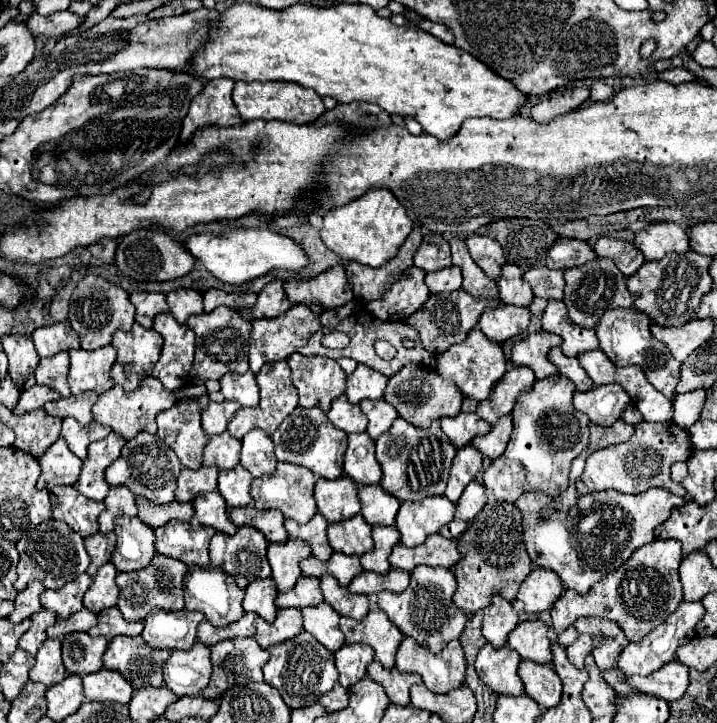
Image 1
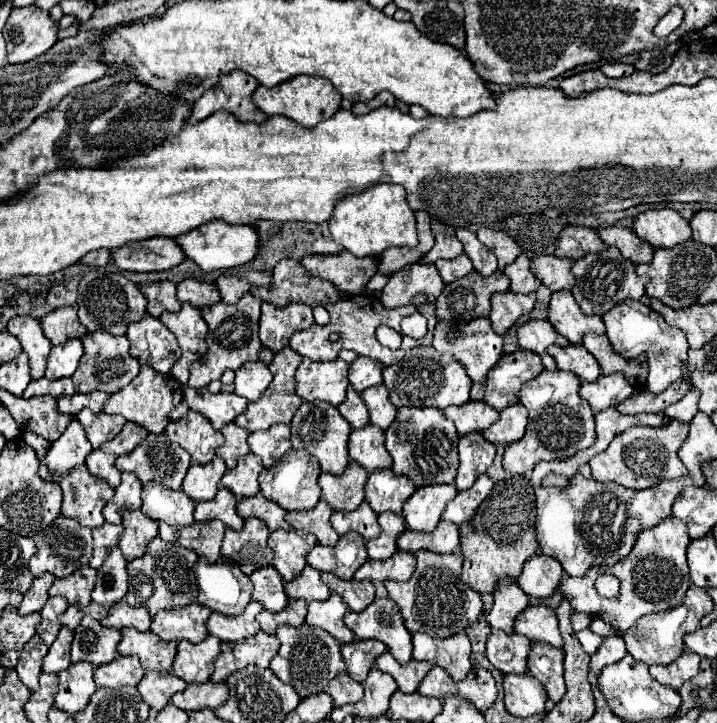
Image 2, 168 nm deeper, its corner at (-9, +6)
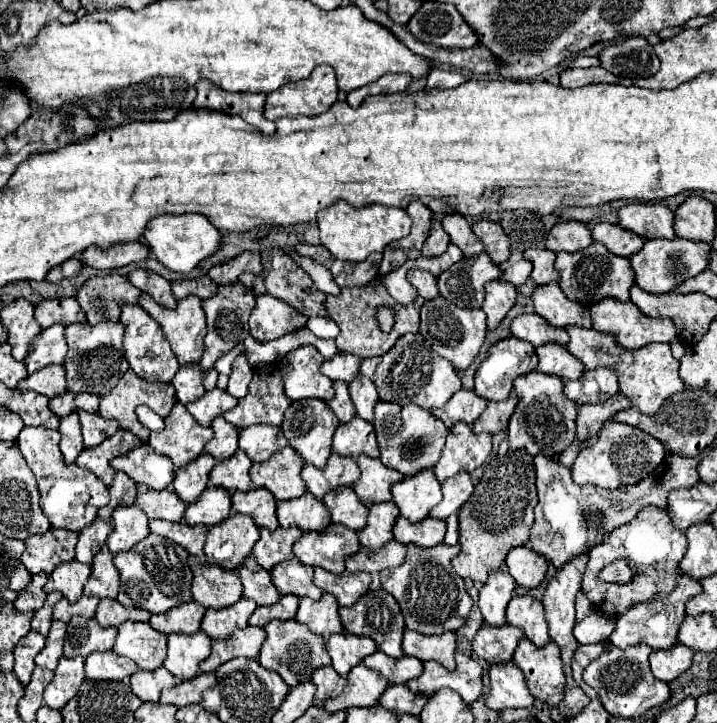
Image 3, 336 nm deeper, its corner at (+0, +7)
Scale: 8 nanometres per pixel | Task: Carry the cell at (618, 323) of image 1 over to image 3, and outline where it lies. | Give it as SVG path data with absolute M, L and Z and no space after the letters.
M607 297L605 301L599 301L597 305L591 307L591 319L593 319L593 329L595 331L613 335L617 339L617 343L621 347L625 347L625 349L643 347L643 345L649 345L649 343L671 343L675 339L675 325L673 325L673 321L647 317L631 301L621 303L621 301L613 301L613 299Z

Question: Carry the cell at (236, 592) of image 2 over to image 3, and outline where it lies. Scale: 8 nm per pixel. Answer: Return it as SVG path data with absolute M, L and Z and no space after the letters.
M195 557L187 559L193 583L193 599L205 609L223 609L241 599L241 581L235 571L227 571L219 565L199 565Z

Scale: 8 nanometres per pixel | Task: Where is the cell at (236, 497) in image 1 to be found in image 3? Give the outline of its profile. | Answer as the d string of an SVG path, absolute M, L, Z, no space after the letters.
M237 451L227 461L215 465L213 473L209 475L209 483L223 487L227 491L249 491L251 489L251 459Z

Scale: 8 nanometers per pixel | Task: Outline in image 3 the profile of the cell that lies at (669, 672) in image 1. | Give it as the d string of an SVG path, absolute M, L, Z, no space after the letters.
M681 643L673 645L669 651L653 651L649 657L651 671L659 681L669 683L691 667L693 653L695 653L693 649L689 649Z

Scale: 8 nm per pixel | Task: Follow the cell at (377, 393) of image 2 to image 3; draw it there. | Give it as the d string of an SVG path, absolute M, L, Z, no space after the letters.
M359 375L357 381L349 383L349 393L351 393L351 401L357 407L357 415L363 417L365 421L373 421L373 409L379 401L379 395L377 395L373 381Z

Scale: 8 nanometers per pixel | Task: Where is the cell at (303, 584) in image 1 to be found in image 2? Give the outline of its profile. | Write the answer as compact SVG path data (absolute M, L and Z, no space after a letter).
M306 566L294 580L284 584L288 598L302 598L302 600L326 600L330 590L320 580L320 572Z

